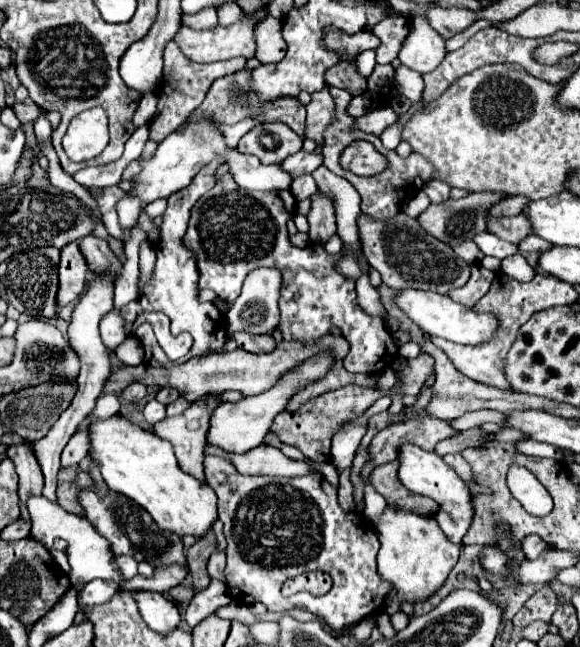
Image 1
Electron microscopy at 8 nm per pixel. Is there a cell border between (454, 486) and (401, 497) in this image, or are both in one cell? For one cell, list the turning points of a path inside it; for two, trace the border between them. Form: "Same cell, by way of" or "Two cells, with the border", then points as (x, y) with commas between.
Two cells, with the border (395, 461), (398, 466), (398, 479), (408, 491), (432, 498), (438, 503), (439, 509), (434, 516)

